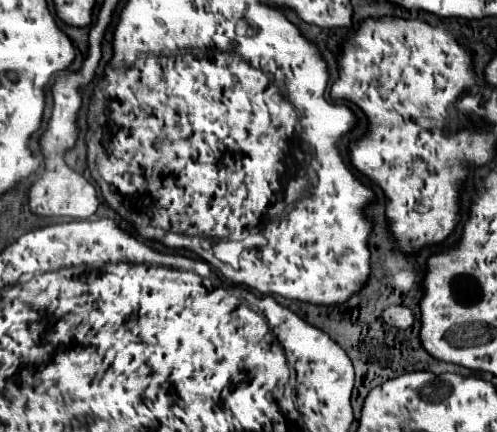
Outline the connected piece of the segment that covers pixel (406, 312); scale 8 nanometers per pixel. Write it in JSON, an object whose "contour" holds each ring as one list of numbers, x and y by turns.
{"contour":[[389,306,381,312,381,318,385,324,395,328,409,328,413,324,413,312,405,306]]}

